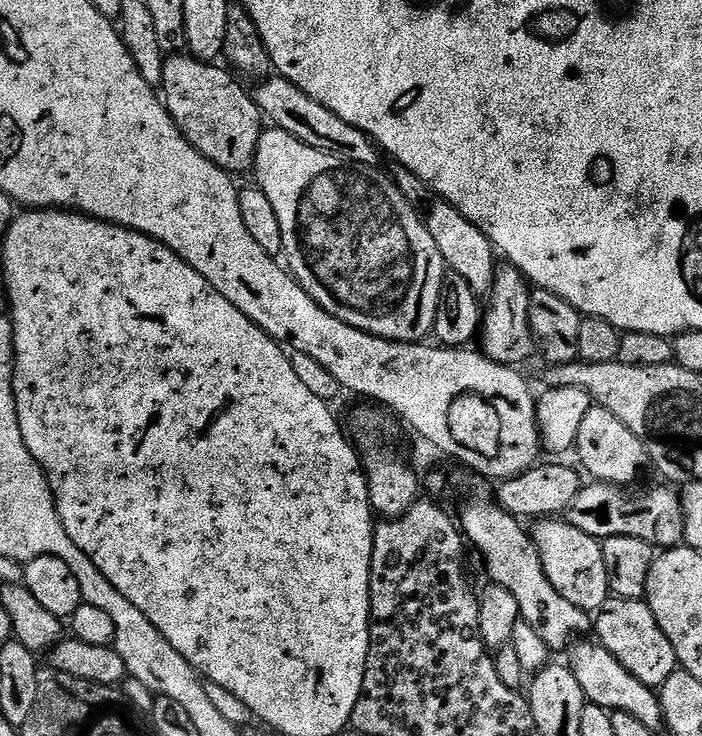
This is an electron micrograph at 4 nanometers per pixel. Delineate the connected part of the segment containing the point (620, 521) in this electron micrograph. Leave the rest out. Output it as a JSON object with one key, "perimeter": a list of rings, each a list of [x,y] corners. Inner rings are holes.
{"perimeter":[[[588,482],[568,508],[566,519],[578,530],[597,538],[629,536],[660,550],[677,547],[684,538],[681,497],[668,488],[640,488],[623,484]]]}

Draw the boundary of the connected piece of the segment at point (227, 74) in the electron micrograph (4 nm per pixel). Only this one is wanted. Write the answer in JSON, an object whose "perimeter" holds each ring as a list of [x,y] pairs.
{"perimeter":[[[172,54],[165,59],[162,70],[162,99],[164,107],[172,115],[172,120],[180,127],[181,134],[187,138],[210,162],[229,174],[244,172],[256,163],[256,151],[262,131],[260,107],[253,93],[243,88],[245,85],[227,67],[216,62],[197,60],[191,54]]]}

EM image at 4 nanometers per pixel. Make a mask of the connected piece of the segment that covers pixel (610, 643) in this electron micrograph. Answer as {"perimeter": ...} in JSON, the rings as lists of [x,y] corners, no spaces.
{"perimeter":[[[623,594],[618,598],[610,598],[602,605],[594,616],[595,639],[610,652],[634,676],[648,688],[658,690],[670,678],[670,674],[678,671],[674,646],[666,634],[662,634],[662,626],[658,626],[658,618],[654,618],[654,610],[650,610],[647,599],[629,598]]]}

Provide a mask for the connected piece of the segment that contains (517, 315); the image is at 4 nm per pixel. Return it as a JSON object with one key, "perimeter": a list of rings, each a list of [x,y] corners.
{"perimeter":[[[509,264],[503,265],[496,273],[495,286],[490,293],[490,306],[482,316],[482,331],[478,336],[478,344],[484,355],[494,362],[509,366],[520,366],[523,360],[537,351],[538,345],[532,335],[530,318],[528,317],[529,281],[521,275],[517,268]]]}

